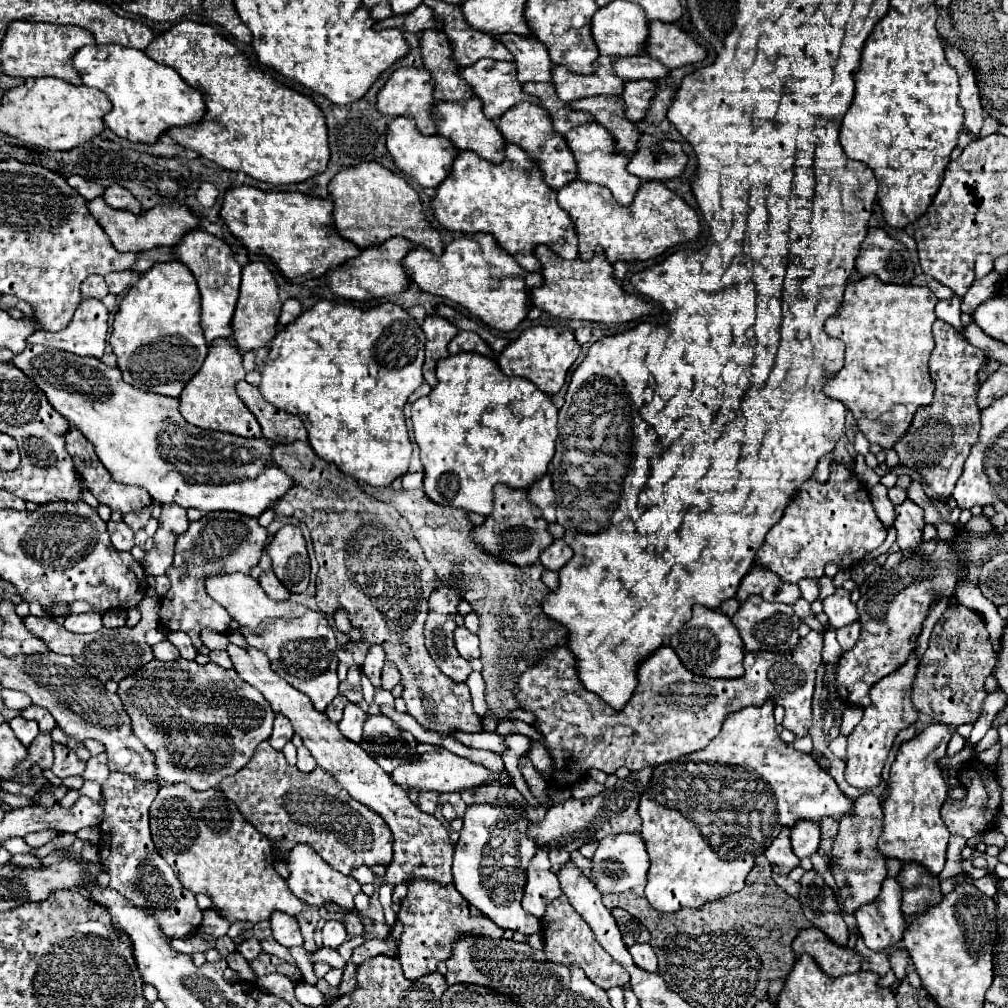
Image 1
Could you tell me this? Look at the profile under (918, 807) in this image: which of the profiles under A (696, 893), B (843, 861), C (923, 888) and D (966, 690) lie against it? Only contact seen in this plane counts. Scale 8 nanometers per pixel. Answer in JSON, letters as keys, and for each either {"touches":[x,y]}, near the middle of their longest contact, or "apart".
{"A":"apart","B":{"touches":[880,833]},"C":{"touches":[921,866]},"D":{"touches":[941,724]}}

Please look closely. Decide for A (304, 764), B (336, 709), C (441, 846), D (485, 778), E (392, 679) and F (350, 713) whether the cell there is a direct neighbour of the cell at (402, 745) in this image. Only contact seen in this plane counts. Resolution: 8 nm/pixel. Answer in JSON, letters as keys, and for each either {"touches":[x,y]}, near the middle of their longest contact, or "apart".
{"A":"apart","B":"apart","C":{"touches":[373,759]},"D":{"touches":[403,762]},"E":"apart","F":{"touches":[362,729]}}

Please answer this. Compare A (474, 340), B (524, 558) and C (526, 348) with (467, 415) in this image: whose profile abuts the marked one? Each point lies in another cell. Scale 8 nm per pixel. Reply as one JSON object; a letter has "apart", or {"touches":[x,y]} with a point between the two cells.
{"A":{"touches":[473,352]},"B":{"touches":[504,484]},"C":{"touches":[521,377]}}

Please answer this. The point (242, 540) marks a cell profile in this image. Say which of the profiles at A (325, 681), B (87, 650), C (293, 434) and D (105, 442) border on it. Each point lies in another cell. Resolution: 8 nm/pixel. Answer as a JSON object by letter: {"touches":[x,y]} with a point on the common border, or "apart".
{"A":{"touches":[213,598]},"B":{"touches":[158,611]},"C":"apart","D":{"touches":[231,511]}}

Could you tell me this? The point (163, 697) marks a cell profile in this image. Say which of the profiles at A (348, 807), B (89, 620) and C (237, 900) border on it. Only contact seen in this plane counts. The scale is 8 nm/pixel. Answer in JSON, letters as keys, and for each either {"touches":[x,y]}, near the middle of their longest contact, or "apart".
{"A":{"touches":[244,765]},"B":"apart","C":{"touches":[190,786]}}

